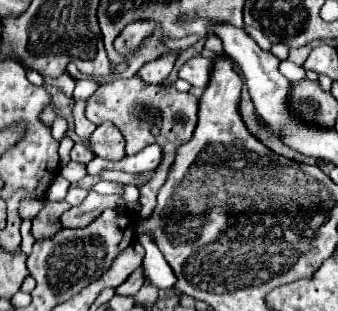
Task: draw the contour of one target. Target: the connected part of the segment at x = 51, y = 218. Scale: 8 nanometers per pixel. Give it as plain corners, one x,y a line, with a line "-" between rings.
47,201
47,205
37,213
37,217
33,219
33,237
35,239
47,239
53,237
61,227
59,227
59,217
61,213
65,213
69,209
69,205
65,201
57,201
51,203

